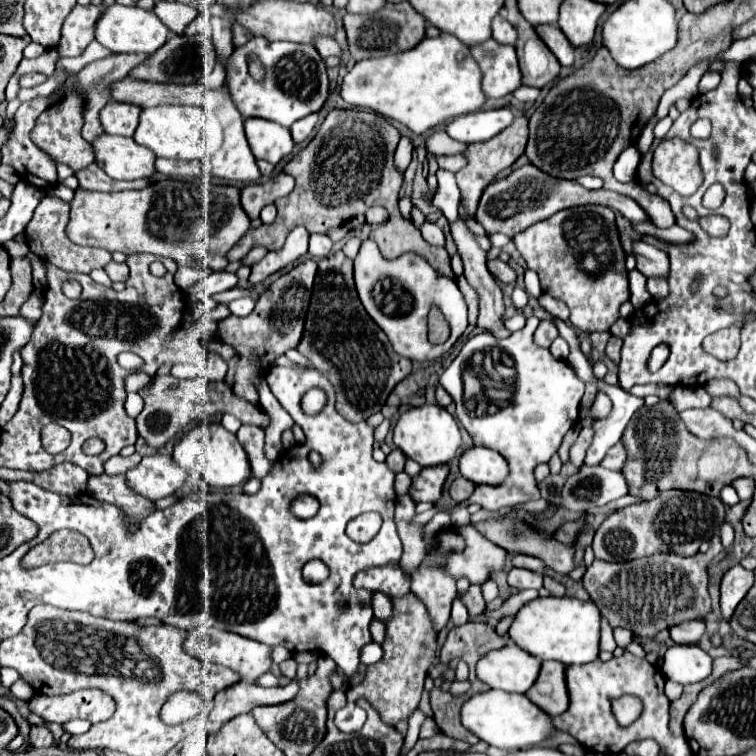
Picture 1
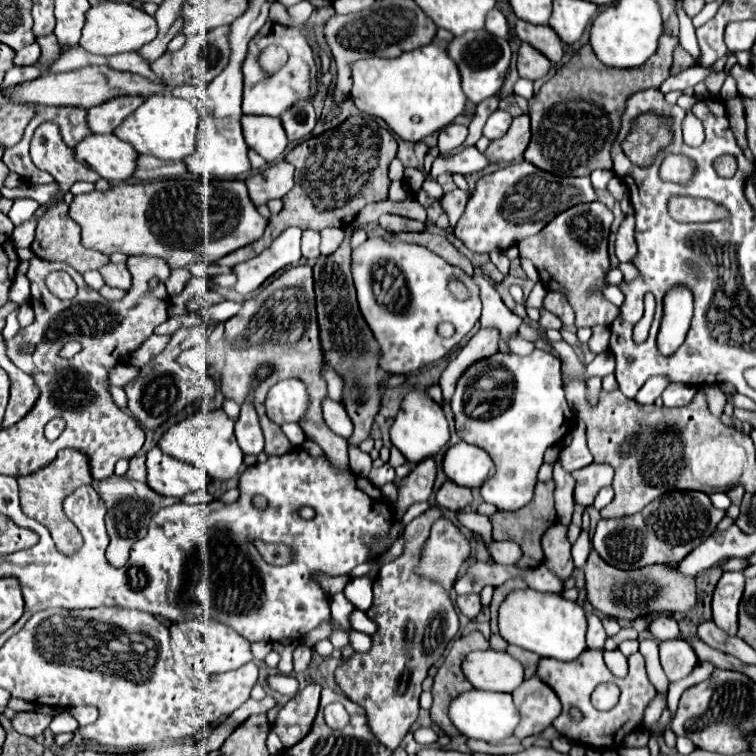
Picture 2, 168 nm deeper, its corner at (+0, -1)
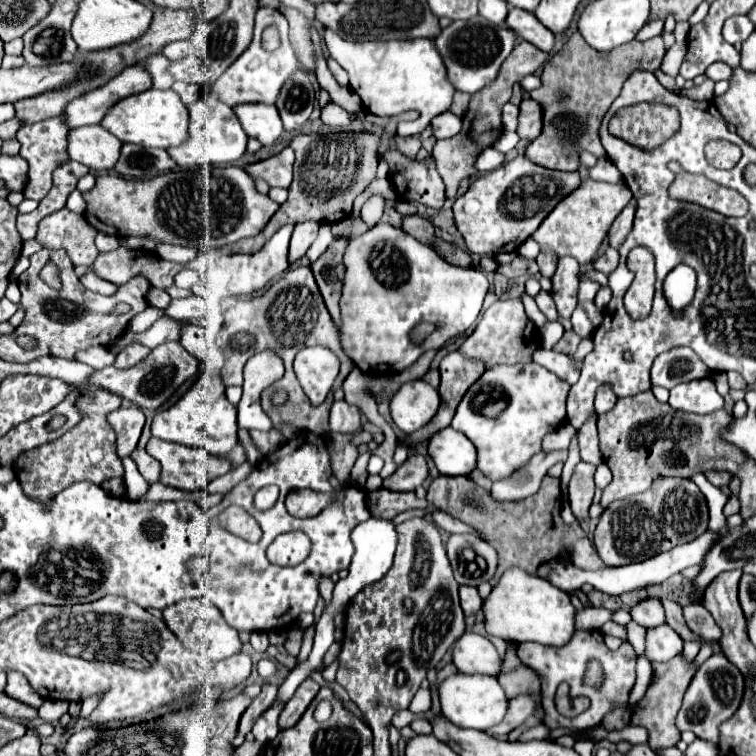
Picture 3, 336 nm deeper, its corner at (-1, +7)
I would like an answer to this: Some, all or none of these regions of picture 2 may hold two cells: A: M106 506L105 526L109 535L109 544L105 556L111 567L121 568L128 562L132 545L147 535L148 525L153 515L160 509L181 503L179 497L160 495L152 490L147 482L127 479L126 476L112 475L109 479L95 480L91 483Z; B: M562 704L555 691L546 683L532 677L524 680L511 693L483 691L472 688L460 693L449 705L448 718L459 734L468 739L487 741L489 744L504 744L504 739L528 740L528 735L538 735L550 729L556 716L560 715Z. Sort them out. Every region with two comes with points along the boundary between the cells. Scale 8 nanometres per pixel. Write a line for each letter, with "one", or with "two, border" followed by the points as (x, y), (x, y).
A: one
B: two, border (511, 694), (513, 704), (519, 712), (519, 721), (511, 732), (512, 738)

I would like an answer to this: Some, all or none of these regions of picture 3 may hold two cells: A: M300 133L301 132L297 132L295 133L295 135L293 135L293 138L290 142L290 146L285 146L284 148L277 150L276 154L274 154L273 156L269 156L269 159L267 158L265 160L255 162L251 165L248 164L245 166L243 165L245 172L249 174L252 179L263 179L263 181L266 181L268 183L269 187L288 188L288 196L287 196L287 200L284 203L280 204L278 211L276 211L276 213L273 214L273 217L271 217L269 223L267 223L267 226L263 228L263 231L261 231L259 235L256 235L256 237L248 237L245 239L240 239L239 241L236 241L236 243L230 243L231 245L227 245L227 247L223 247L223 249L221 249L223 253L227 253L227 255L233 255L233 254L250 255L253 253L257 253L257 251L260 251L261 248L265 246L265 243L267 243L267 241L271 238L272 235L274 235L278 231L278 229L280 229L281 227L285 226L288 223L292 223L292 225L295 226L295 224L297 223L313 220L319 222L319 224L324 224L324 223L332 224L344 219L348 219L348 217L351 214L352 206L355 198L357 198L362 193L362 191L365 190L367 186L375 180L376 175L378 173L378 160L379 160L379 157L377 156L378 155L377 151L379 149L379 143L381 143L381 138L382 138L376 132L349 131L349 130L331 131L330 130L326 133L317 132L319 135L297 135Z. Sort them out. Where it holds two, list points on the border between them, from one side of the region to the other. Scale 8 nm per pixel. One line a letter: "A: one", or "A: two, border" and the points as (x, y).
A: two, border (290, 145), (295, 157), (291, 181), (288, 187)

